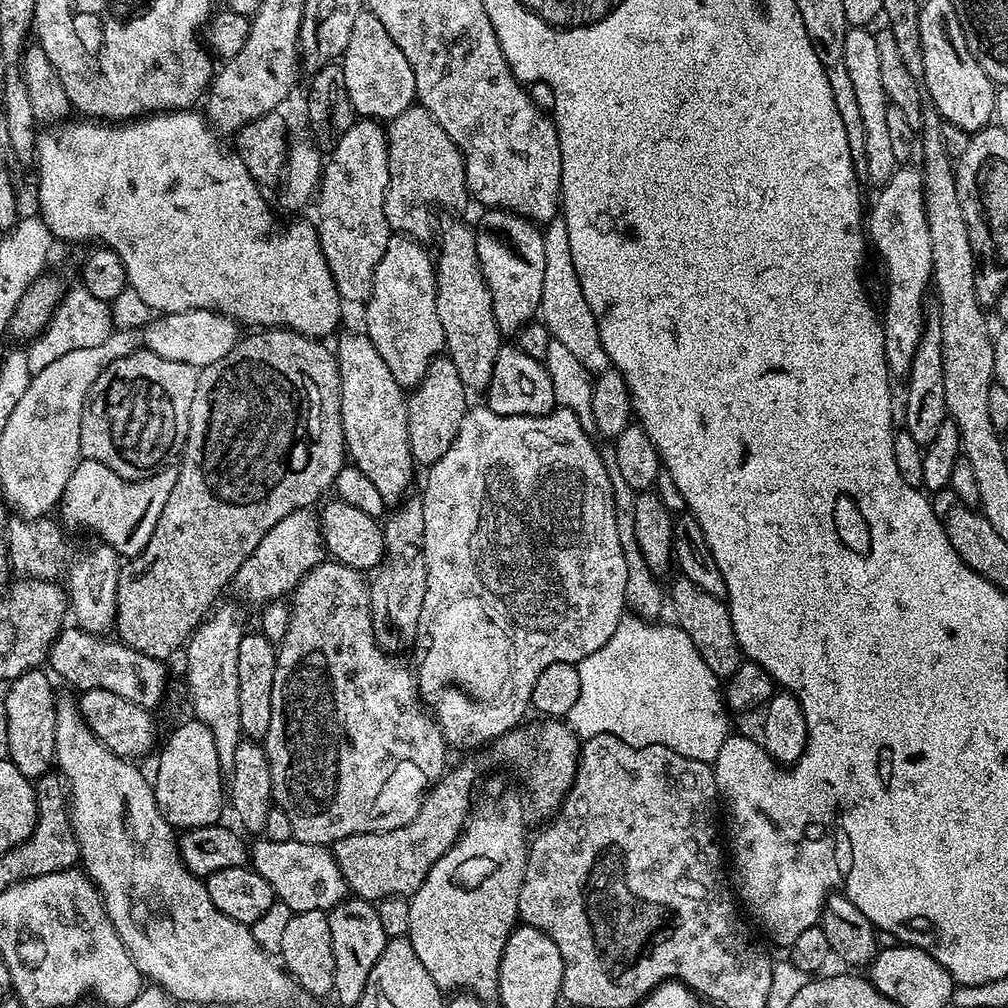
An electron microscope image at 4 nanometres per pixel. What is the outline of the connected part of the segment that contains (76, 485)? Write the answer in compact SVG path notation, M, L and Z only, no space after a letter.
M81 459L80 465L70 474L66 490L58 505L59 519L72 528L96 528L99 539L120 553L121 557L139 556L144 551L158 518L162 518L162 506L174 490L176 468L165 466L145 480L124 480L117 472L102 466L102 462Z

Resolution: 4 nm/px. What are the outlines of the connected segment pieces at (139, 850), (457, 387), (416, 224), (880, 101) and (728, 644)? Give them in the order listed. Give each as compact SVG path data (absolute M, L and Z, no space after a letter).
M64 695L56 702L54 746L55 767L68 789L68 812L80 847L79 863L100 889L106 914L110 914L118 938L122 938L142 975L163 988L176 1002L236 1003L239 1006L290 1003L298 993L297 980L269 949L255 940L249 925L226 918L226 914L210 902L207 883L188 871L180 857L177 833L162 814L149 777L147 780L132 765L135 763L131 759L111 752L82 718L79 703Z
M437 358L428 367L422 382L411 389L408 401L408 441L413 461L417 465L430 466L450 450L454 438L458 438L458 430L462 426L462 418L470 407L470 393L462 386L462 378L458 378L458 370L454 370L454 362L447 358Z
M419 106L402 110L402 114L387 125L386 135L390 170L384 203L386 222L393 233L428 242L434 236L432 208L456 208L464 199L469 199L464 159L458 146L450 142L446 130Z
M864 26L849 27L846 34L846 70L850 74L850 82L854 82L854 95L858 102L860 113L862 113L862 126L866 130L866 180L881 186L887 183L888 179L898 169L896 162L896 148L898 152L898 144L892 141L892 124L888 121L888 112L890 113L890 105L888 103L888 95L886 90L882 90L882 66L878 62L878 42L875 35Z
M682 575L675 577L676 581L670 588L670 608L676 611L675 623L686 634L690 634L690 642L698 646L698 654L702 654L702 660L714 674L721 678L727 678L734 674L734 670L741 662L742 653L740 643L734 634L732 619L728 613L728 605L721 597L711 596L702 591L690 578Z

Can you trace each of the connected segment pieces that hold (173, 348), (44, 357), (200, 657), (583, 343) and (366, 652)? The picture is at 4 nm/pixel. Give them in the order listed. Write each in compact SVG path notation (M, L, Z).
M191 308L185 312L160 314L149 320L142 329L142 344L147 351L158 354L158 358L170 358L170 362L182 362L199 370L230 354L241 336L241 329L229 316Z
M82 286L75 287L69 287L65 291L60 305L56 307L56 313L52 315L44 331L31 341L30 347L27 349L29 366L33 373L50 365L50 362L54 362L56 358L61 358L62 354L79 350L82 347L98 346L100 342L105 342L113 332L112 309L109 301L94 298L94 294L90 294L90 290L86 290Z
M219 608L188 638L188 696L192 699L191 715L214 734L221 773L229 774L234 770L234 750L245 739L238 707L238 642L246 635L246 628L234 609Z
M557 218L543 229L546 246L546 274L542 274L542 298L539 319L548 327L552 339L562 342L593 374L605 372L609 368L608 355L602 350L602 338L598 338L598 322L586 306L586 294L578 282L574 270L574 258L570 258L570 237L566 234L566 222Z
M322 562L314 566L296 587L290 596L289 629L276 648L276 669L274 670L274 690L270 698L270 730L266 730L262 741L266 758L270 762L270 782L275 807L280 808L286 818L290 818L293 837L307 844L331 846L342 838L350 838L367 832L385 832L398 826L406 826L418 814L424 793L444 775L444 759L450 751L440 725L436 723L431 711L426 707L420 689L416 687L413 669L407 668L395 655L384 651L374 638L372 629L372 611L368 609L369 581L364 580L365 573L358 568L345 564Z

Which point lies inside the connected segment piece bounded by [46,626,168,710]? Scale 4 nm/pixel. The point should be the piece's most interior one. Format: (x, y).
(89, 662)

